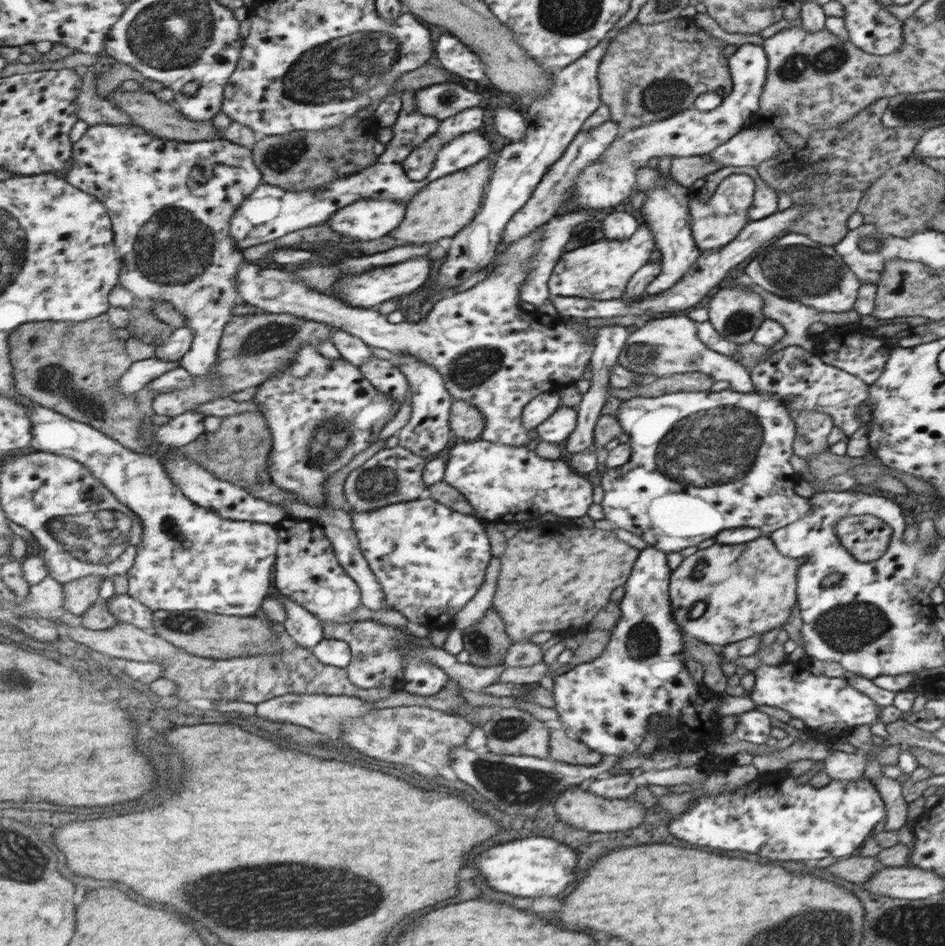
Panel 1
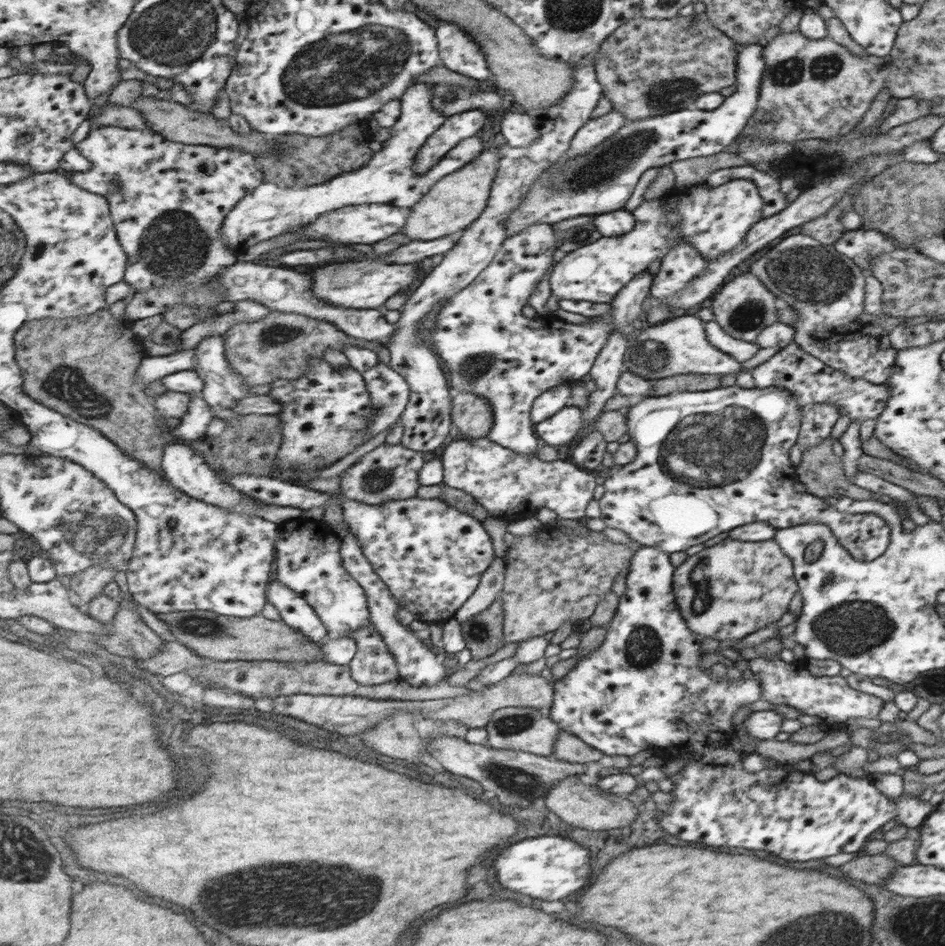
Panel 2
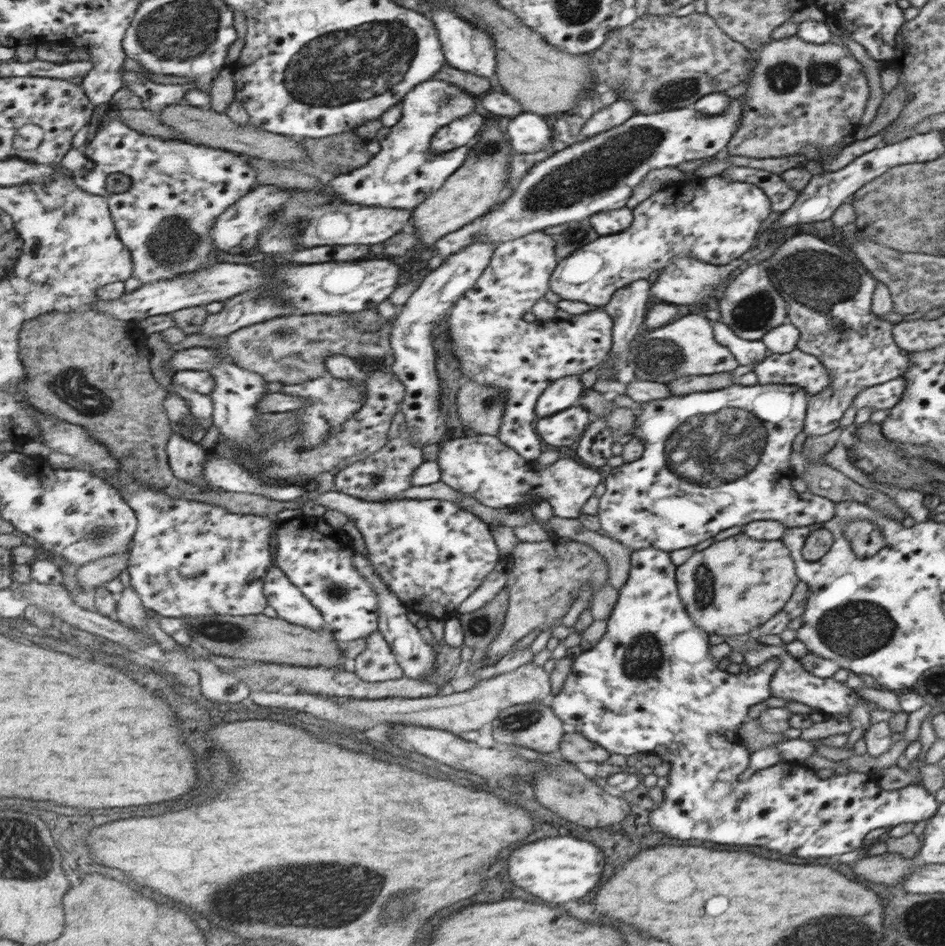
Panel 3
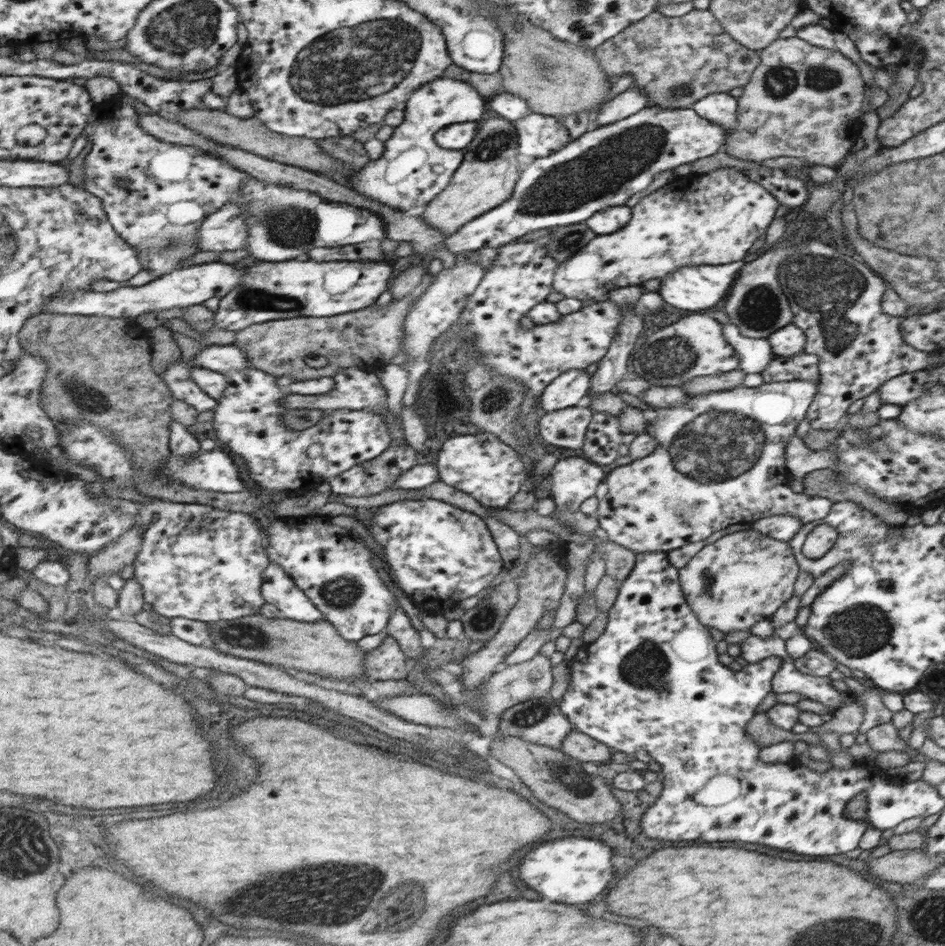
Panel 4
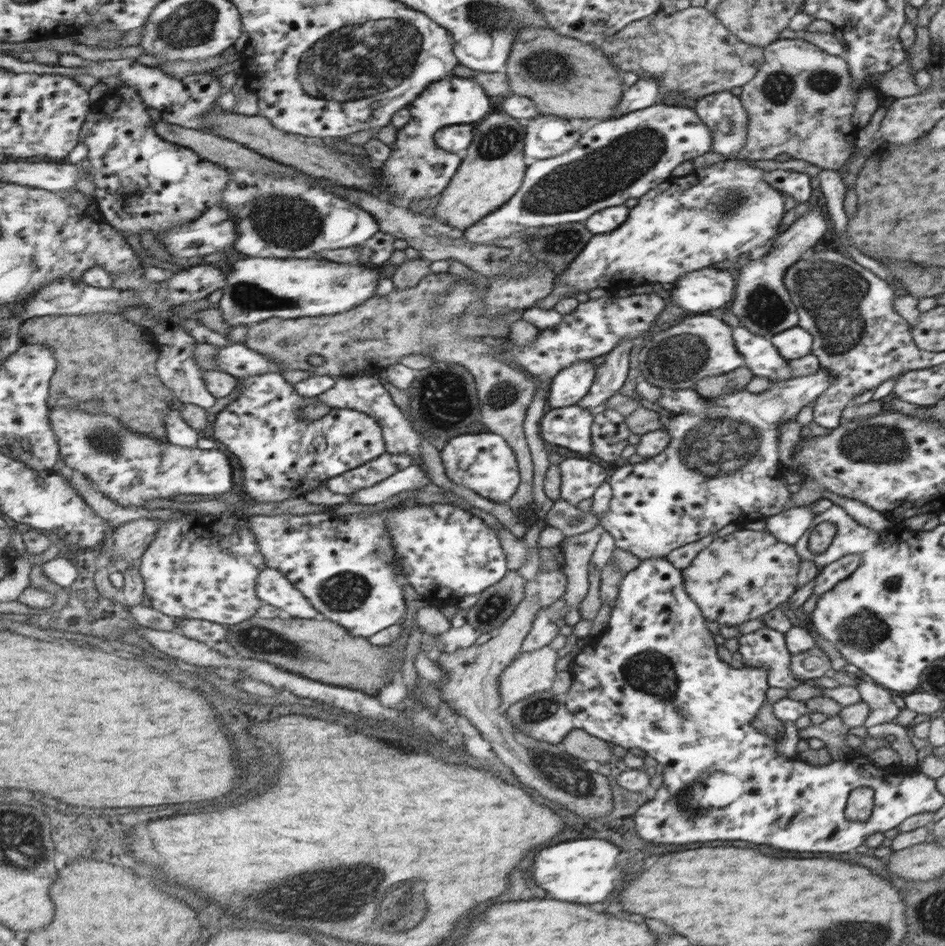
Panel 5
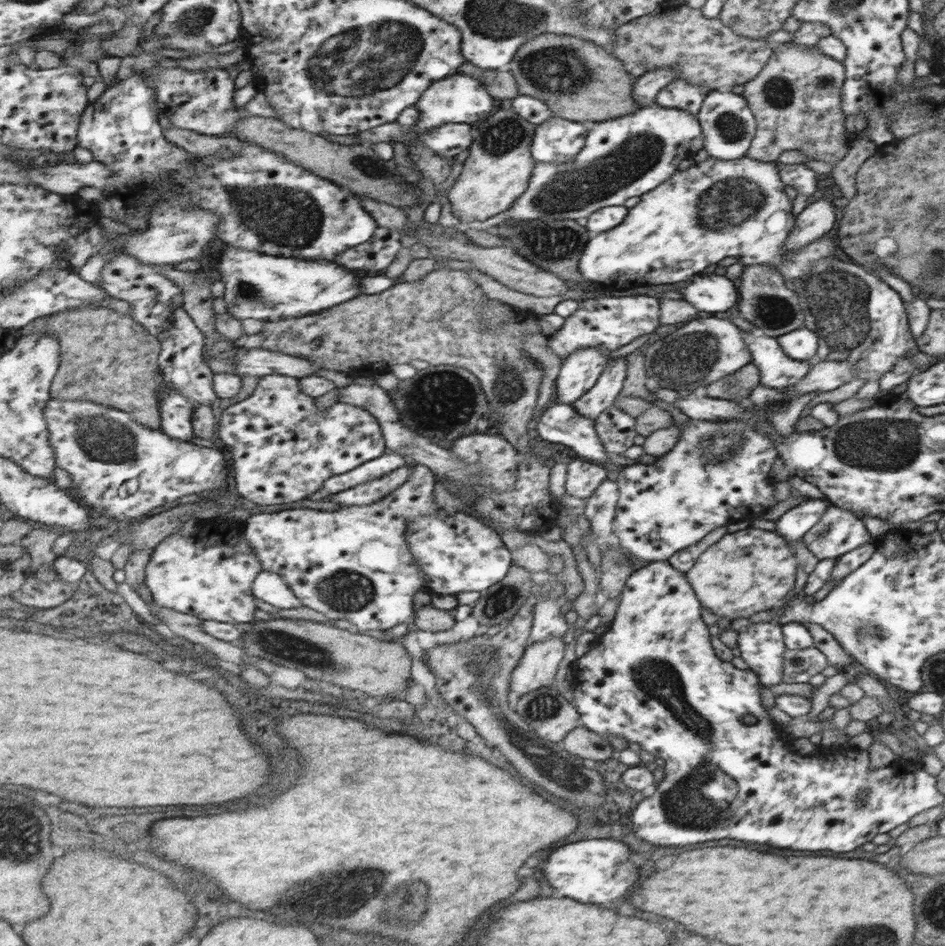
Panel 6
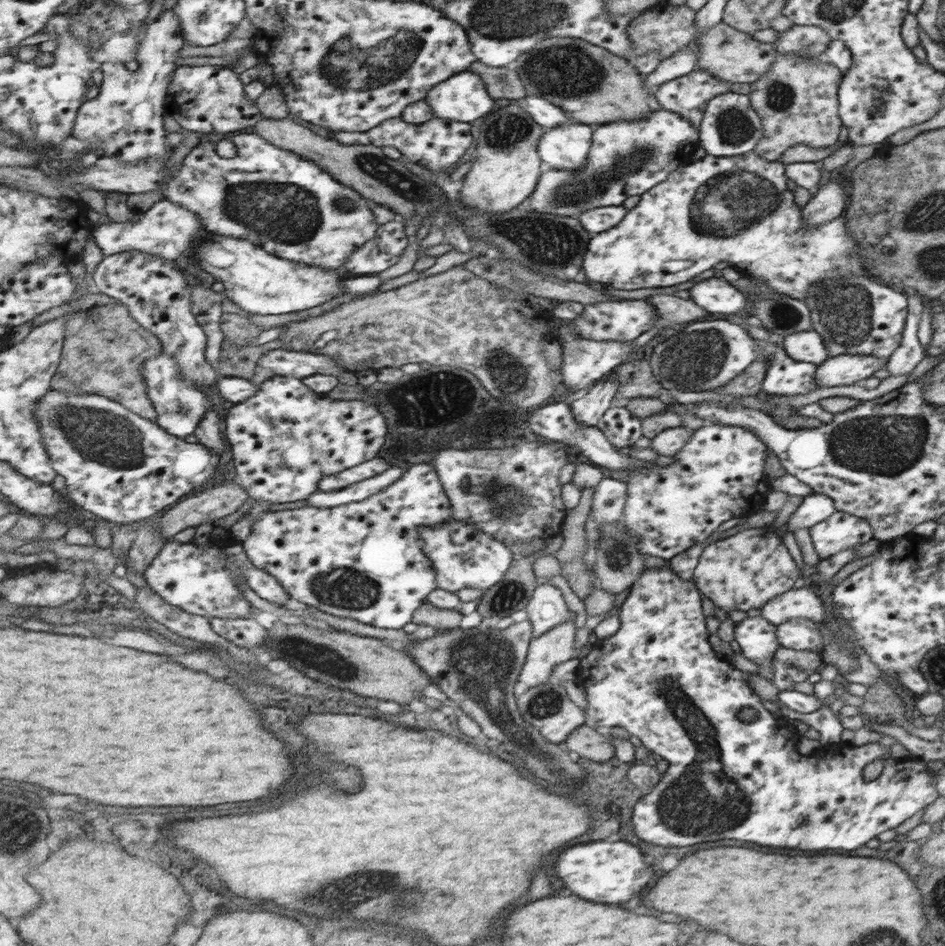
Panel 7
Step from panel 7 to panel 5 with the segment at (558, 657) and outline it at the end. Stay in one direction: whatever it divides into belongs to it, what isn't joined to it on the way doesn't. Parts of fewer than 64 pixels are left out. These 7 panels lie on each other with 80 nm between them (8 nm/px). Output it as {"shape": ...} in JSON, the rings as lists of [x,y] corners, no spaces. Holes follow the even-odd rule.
{"shape":[[[549,645],[521,653],[517,660],[501,676],[501,706],[508,710],[511,705],[550,690],[555,678],[555,661],[558,660],[555,649]]]}

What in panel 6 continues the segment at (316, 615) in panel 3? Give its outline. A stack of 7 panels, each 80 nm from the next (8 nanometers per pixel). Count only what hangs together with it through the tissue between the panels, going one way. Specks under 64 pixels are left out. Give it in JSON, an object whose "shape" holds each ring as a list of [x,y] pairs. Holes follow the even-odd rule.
{"shape":[[[263,570],[255,579],[254,595],[277,608],[299,608],[302,600],[292,591],[285,579],[276,572]]]}

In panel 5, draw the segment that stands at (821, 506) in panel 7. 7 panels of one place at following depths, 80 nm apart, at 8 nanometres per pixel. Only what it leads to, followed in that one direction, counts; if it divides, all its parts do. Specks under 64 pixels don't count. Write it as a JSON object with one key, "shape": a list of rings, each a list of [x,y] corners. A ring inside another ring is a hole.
{"shape":[[[811,505],[793,506],[773,516],[764,517],[765,530],[785,544],[795,544],[801,535],[807,534],[806,528],[815,523],[814,516],[817,514],[810,508]]]}

